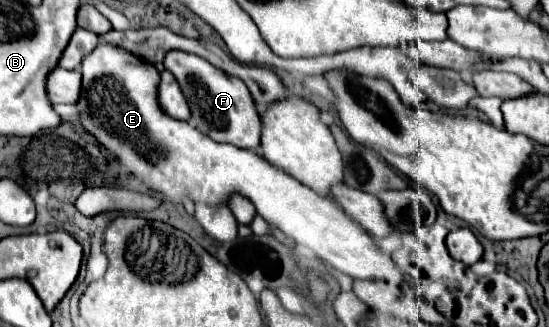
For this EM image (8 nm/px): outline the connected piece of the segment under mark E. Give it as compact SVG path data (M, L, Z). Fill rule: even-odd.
M100 40L96 50L84 58L80 72L82 94L78 106L84 128L118 156L120 164L152 192L172 202L182 202L188 196L194 202L208 202L212 206L220 202L226 204L230 194L240 192L252 200L268 224L278 226L296 244L310 248L318 258L346 276L354 280L384 280L396 286L410 284L410 276L374 244L356 220L346 216L340 206L334 206L332 200L318 196L254 152L232 144L218 144L188 122L168 118L160 106L156 106L156 82L160 74L154 64L136 58L116 44Z

